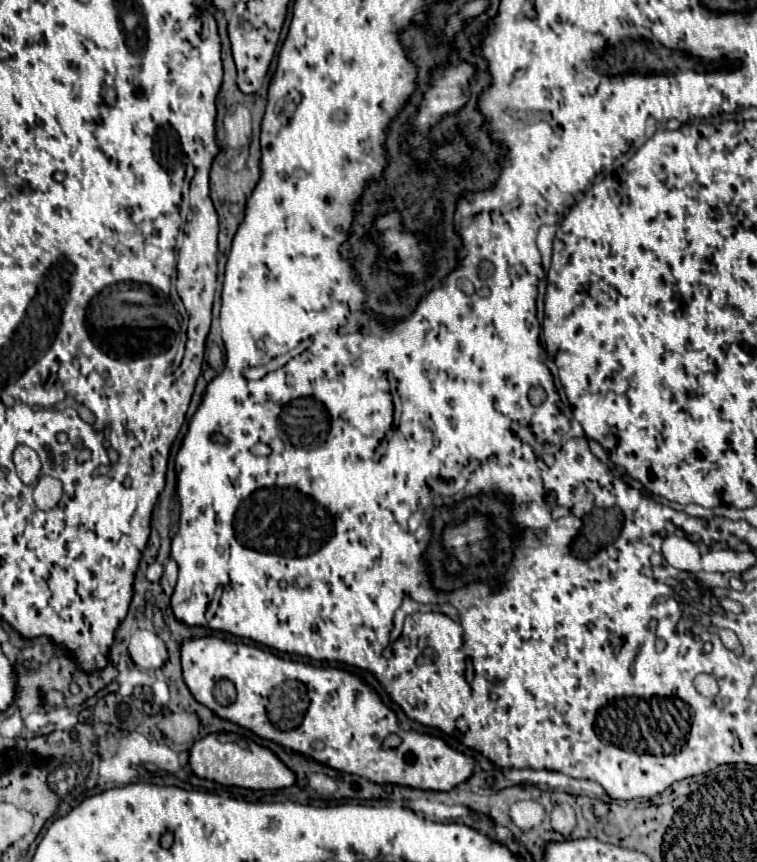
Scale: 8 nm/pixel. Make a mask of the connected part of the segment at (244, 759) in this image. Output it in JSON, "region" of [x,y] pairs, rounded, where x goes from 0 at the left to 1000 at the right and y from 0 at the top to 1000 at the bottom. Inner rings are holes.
{"region":[[[285,850],[259,860],[251,869],[251,890],[256,899],[285,906],[299,914],[373,915],[391,908],[388,894],[380,892],[354,867],[336,860],[322,860],[312,850]]]}

